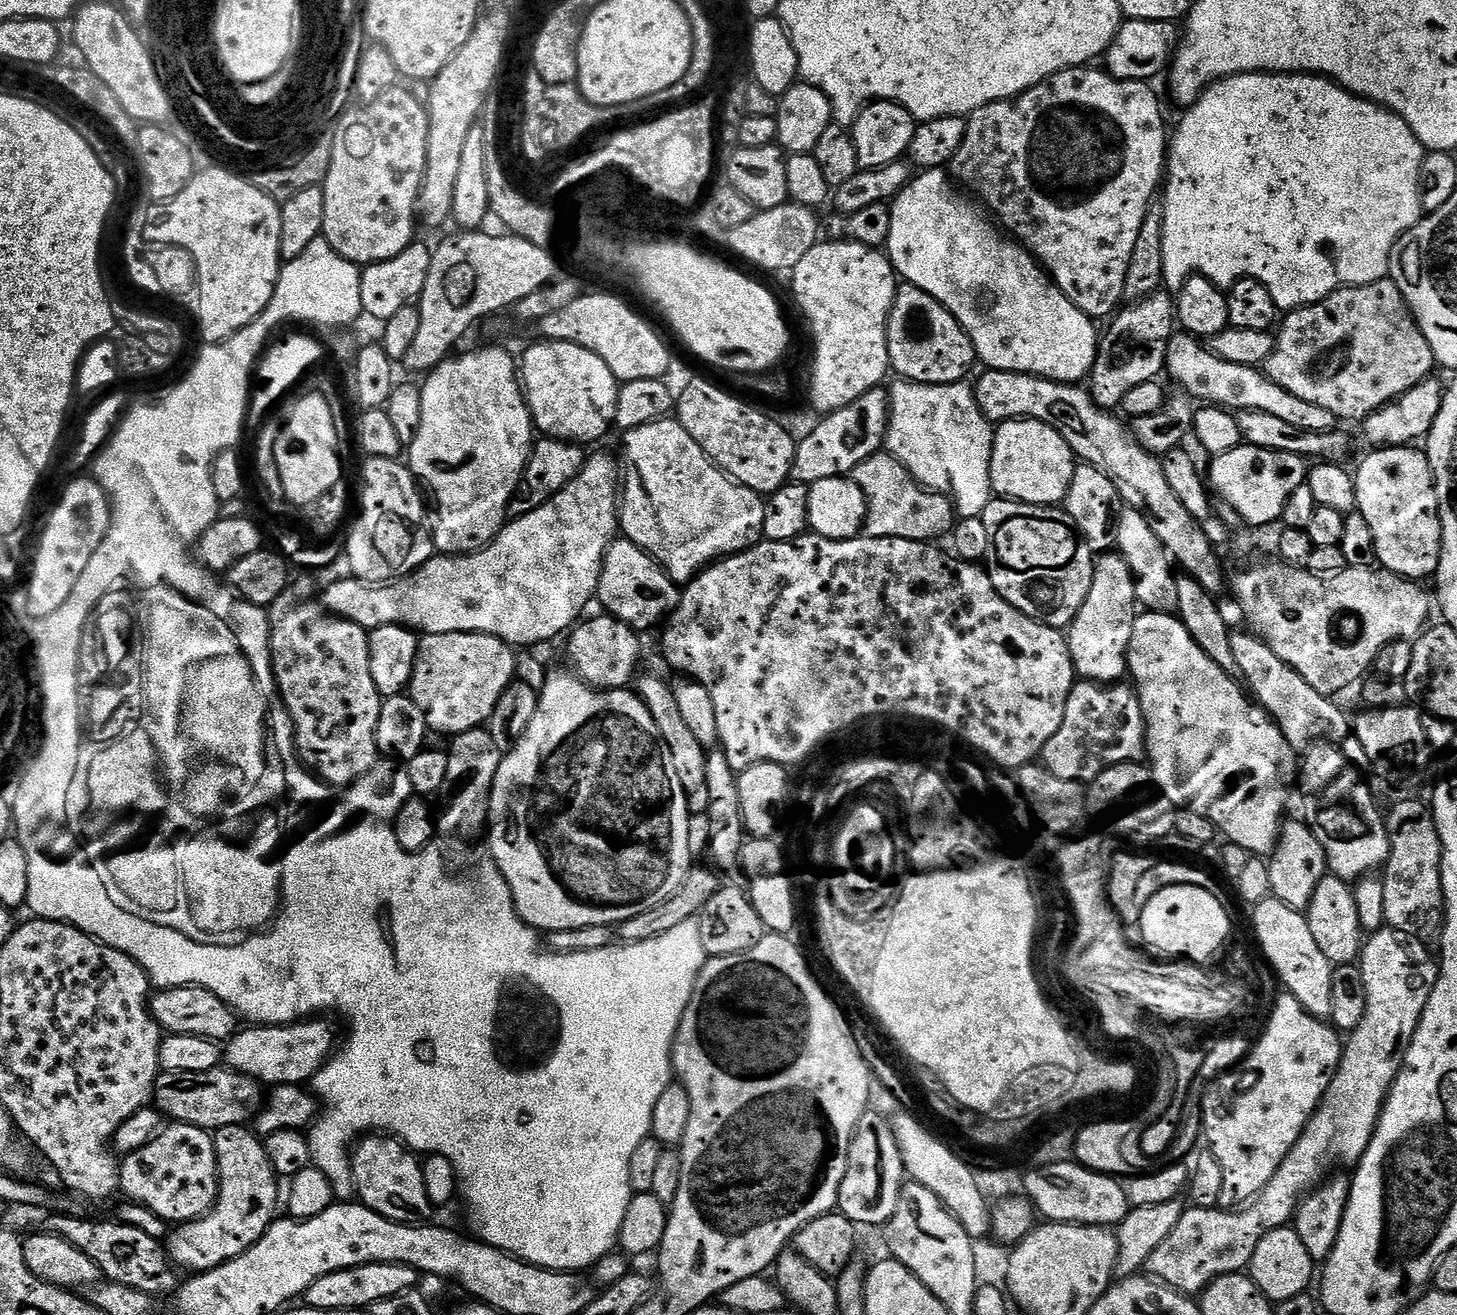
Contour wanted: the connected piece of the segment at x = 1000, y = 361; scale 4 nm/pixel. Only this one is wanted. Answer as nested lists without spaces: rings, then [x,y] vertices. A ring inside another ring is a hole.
[[[930,168],[913,175],[908,185],[891,201],[892,221],[886,255],[897,277],[926,290],[926,294],[942,302],[942,306],[954,314],[970,338],[981,365],[984,363],[989,369],[1007,372],[1025,372],[1057,380],[1059,384],[1083,381],[1083,376],[1085,379],[1091,373],[1096,361],[1098,331],[1092,325],[1095,324],[1093,317],[1078,310],[1078,306],[1062,294],[1036,257],[1015,239],[1005,235],[981,211],[975,199],[969,198],[963,191],[956,192],[955,187],[957,185],[944,168]]]

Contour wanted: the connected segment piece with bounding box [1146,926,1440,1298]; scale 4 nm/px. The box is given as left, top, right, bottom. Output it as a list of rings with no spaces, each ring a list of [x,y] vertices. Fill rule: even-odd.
[[[1385,926],[1380,931],[1371,933],[1363,941],[1358,961],[1364,983],[1362,1022],[1358,1022],[1353,1032],[1347,1033],[1342,1044],[1340,1064],[1336,1068],[1324,1099],[1320,1102],[1320,1107],[1308,1121],[1308,1127],[1300,1135],[1290,1154],[1286,1154],[1282,1166],[1278,1166],[1274,1178],[1270,1178],[1270,1182],[1266,1182],[1266,1186],[1259,1194],[1242,1208],[1225,1210],[1221,1207],[1185,1207],[1182,1218],[1178,1218],[1178,1226],[1174,1226],[1174,1230],[1170,1230],[1169,1236],[1166,1237],[1166,1242],[1162,1242],[1162,1246],[1158,1246],[1154,1254],[1150,1254],[1146,1269],[1149,1277],[1155,1278],[1167,1288],[1173,1288],[1175,1292],[1182,1292],[1192,1298],[1203,1292],[1219,1276],[1244,1272],[1251,1265],[1258,1242],[1262,1242],[1262,1238],[1266,1238],[1266,1234],[1274,1230],[1289,1227],[1293,1223],[1301,1200],[1313,1188],[1323,1184],[1329,1174],[1337,1170],[1352,1170],[1359,1164],[1366,1146],[1370,1146],[1370,1138],[1384,1109],[1388,1092],[1392,1088],[1392,1083],[1396,1081],[1396,1075],[1404,1061],[1404,1052],[1408,1048],[1408,1043],[1414,1038],[1416,1027],[1422,1018],[1422,1010],[1426,1010],[1426,1002],[1434,990],[1440,973],[1435,963],[1408,964],[1408,952],[1400,945],[1400,940],[1401,937],[1397,933]]]

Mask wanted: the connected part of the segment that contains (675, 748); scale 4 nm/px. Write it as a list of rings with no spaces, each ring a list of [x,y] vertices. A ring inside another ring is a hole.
[[[642,676],[635,681],[635,691],[638,693],[640,701],[646,706],[646,710],[650,712],[650,718],[654,718],[654,726],[658,726],[664,744],[668,747],[670,762],[674,765],[674,770],[678,774],[678,782],[682,782],[682,790],[686,794],[686,806],[689,813],[693,817],[703,817],[712,801],[710,789],[706,787],[708,752],[698,742],[698,738],[694,738],[692,731],[686,727],[686,722],[682,719],[678,705],[674,703],[671,683],[667,679],[665,681],[659,680],[656,676]]]

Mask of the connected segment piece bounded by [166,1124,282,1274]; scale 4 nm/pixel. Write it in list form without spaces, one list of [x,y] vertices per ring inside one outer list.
[[[235,1124],[217,1128],[214,1139],[220,1179],[216,1204],[200,1219],[173,1227],[166,1237],[168,1259],[177,1269],[185,1268],[188,1274],[209,1272],[250,1250],[277,1219],[276,1203],[282,1200],[282,1188],[276,1185],[278,1177],[270,1166],[270,1158],[266,1158],[263,1139],[251,1127]]]

